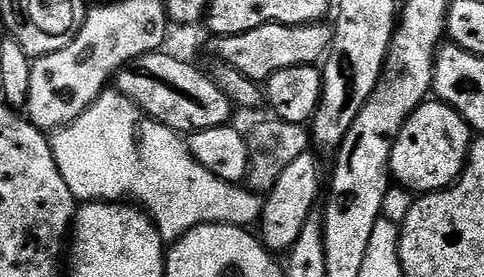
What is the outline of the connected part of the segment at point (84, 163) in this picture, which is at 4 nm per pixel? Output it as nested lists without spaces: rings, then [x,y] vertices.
[[[107,89],[94,103],[77,118],[60,130],[53,131],[50,147],[64,176],[64,184],[72,196],[82,204],[87,202],[122,202],[129,200],[149,214],[151,222],[164,240],[183,238],[188,231],[209,222],[225,222],[232,226],[250,228],[261,219],[261,193],[255,193],[242,184],[220,180],[204,164],[200,164],[190,154],[190,147],[180,139],[179,131],[169,130],[155,118],[149,118],[132,100],[119,94],[117,89]]]

